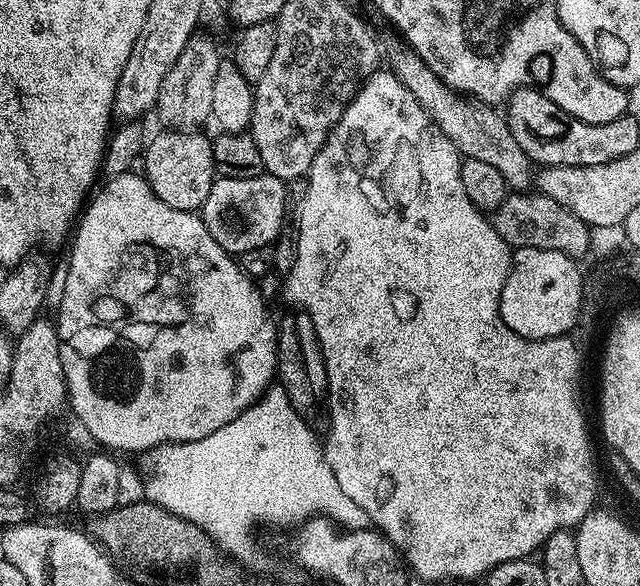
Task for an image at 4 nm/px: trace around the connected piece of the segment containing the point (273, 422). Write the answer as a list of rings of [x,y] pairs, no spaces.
[[[273,383],[251,409],[242,411],[242,415],[226,423],[226,427],[218,427],[218,431],[206,435],[206,439],[169,441],[166,445],[155,445],[153,449],[139,454],[138,470],[144,481],[144,496],[167,513],[202,527],[202,531],[206,531],[206,535],[210,535],[210,539],[228,555],[242,553],[249,543],[246,535],[258,513],[278,515],[287,510],[289,518],[302,517],[303,508],[296,506],[306,497],[312,497],[311,500],[319,509],[324,509],[324,513],[332,513],[337,520],[348,522],[350,528],[369,528],[366,511],[362,511],[362,507],[358,507],[358,503],[342,491],[334,473],[324,468],[321,442],[312,438],[312,429],[307,424],[309,422],[290,405],[286,391]]]

